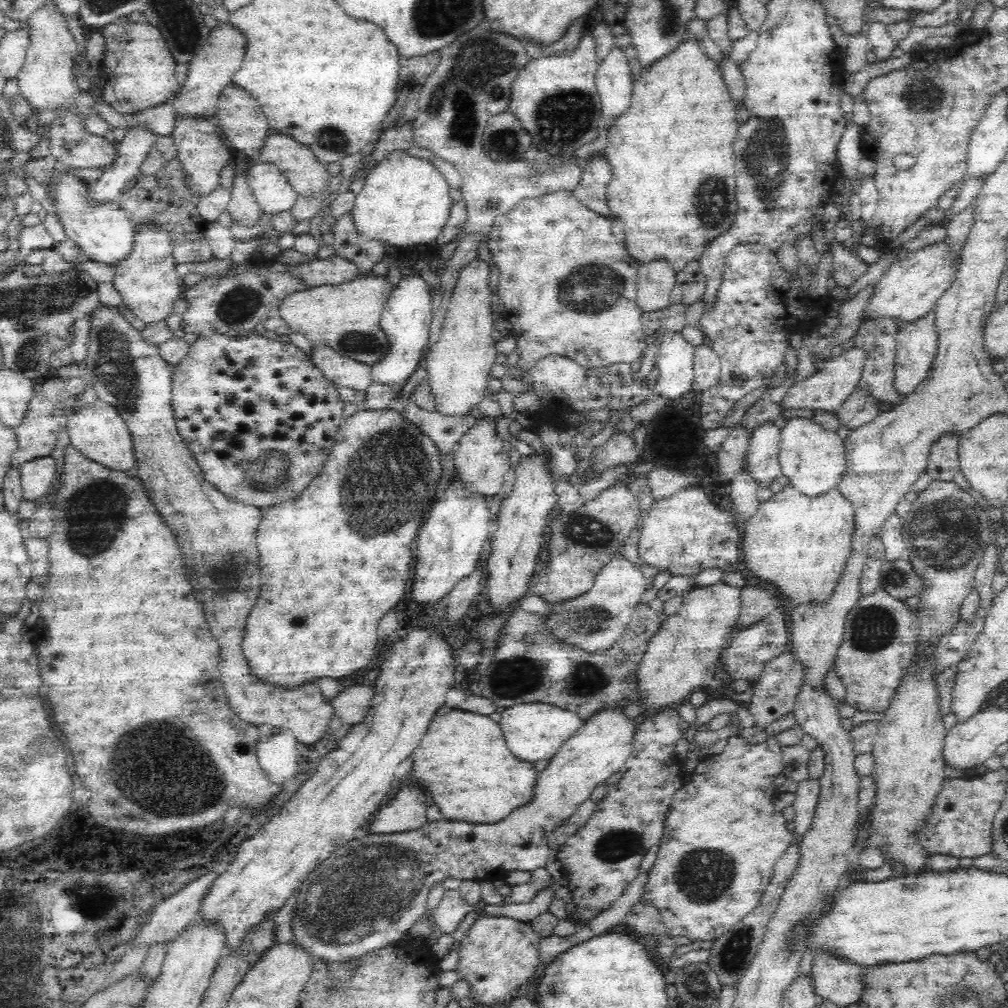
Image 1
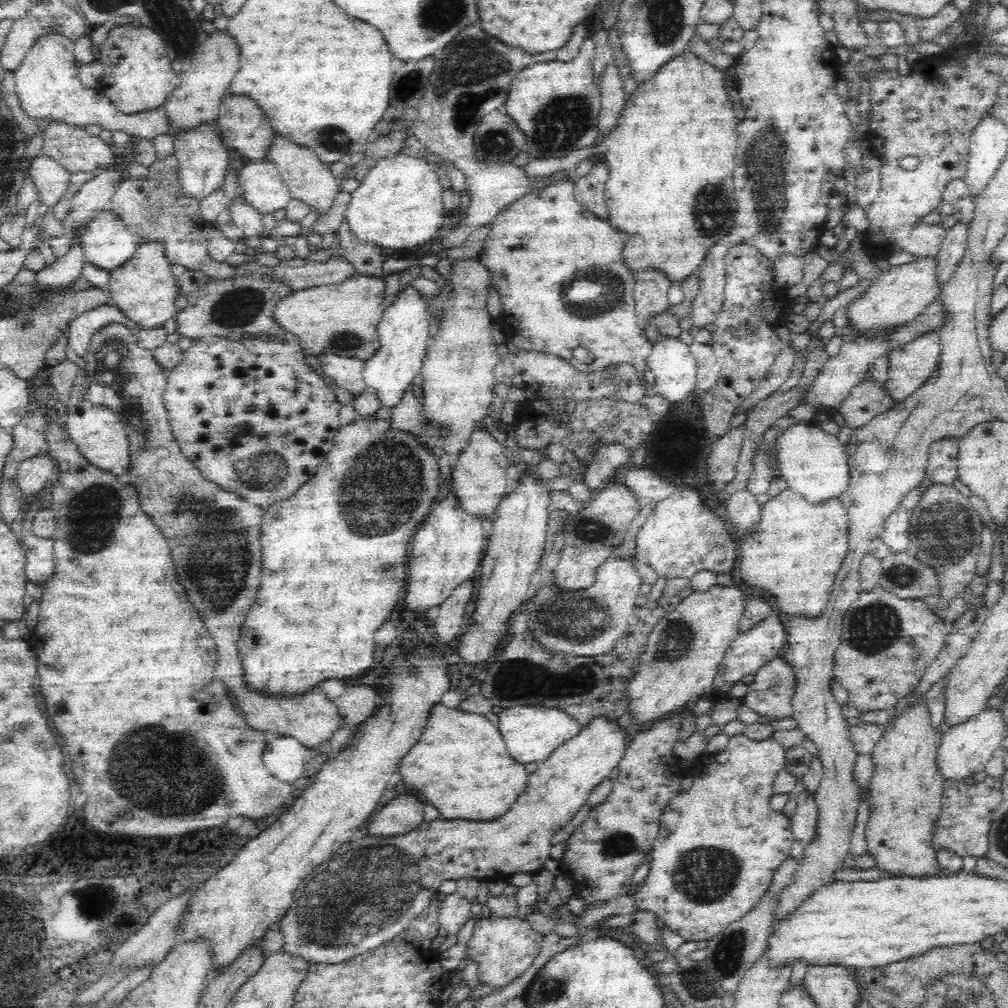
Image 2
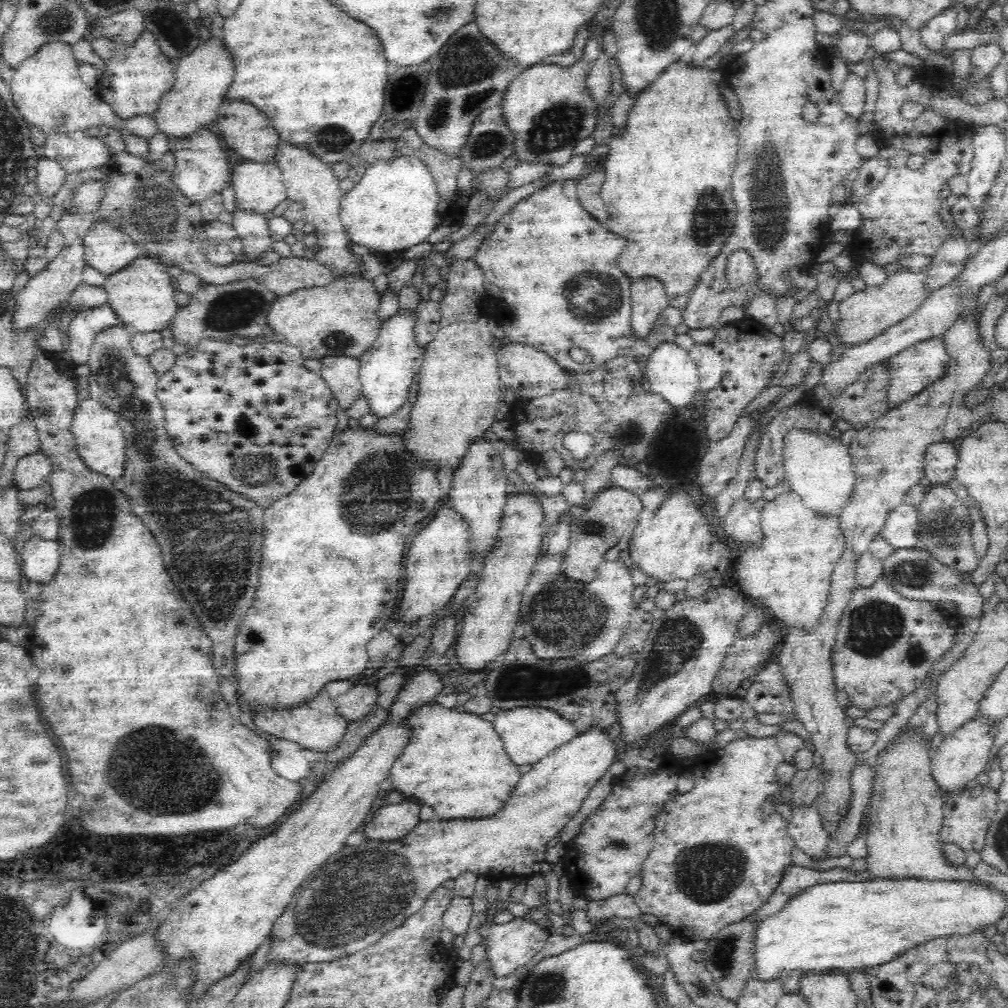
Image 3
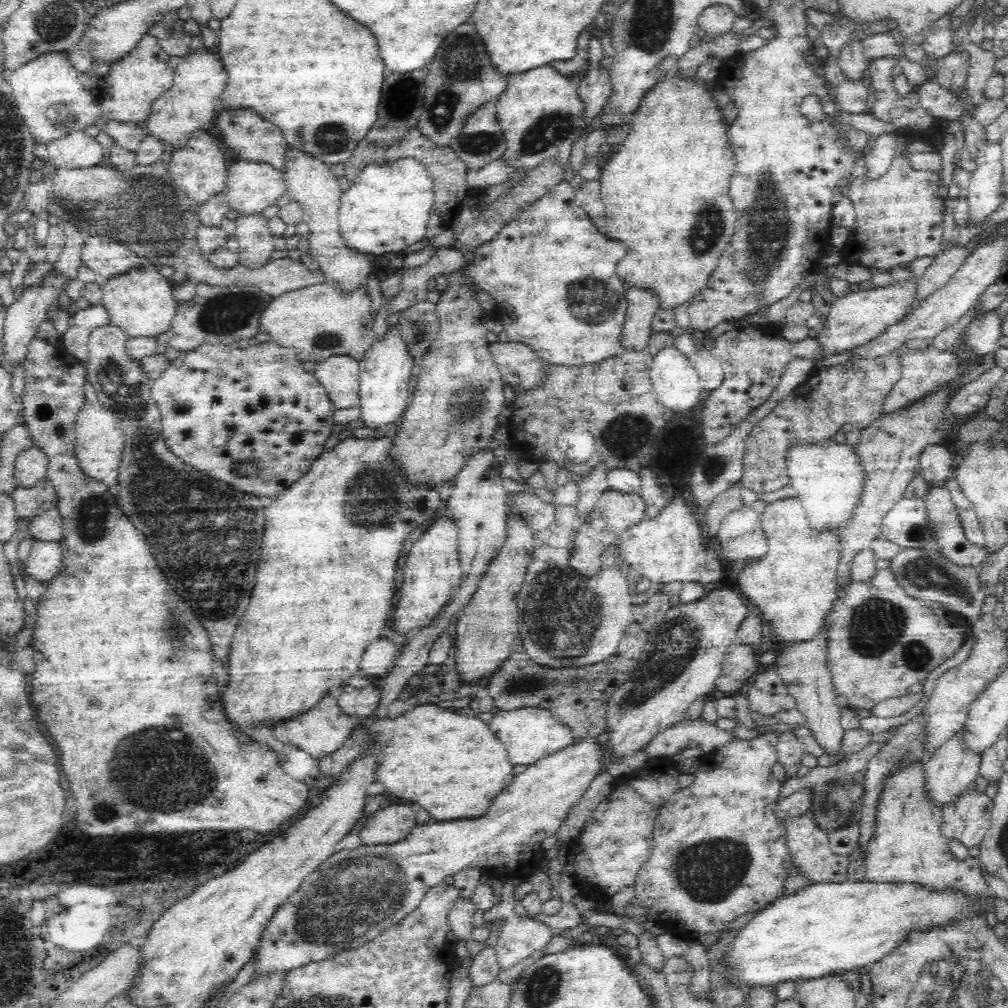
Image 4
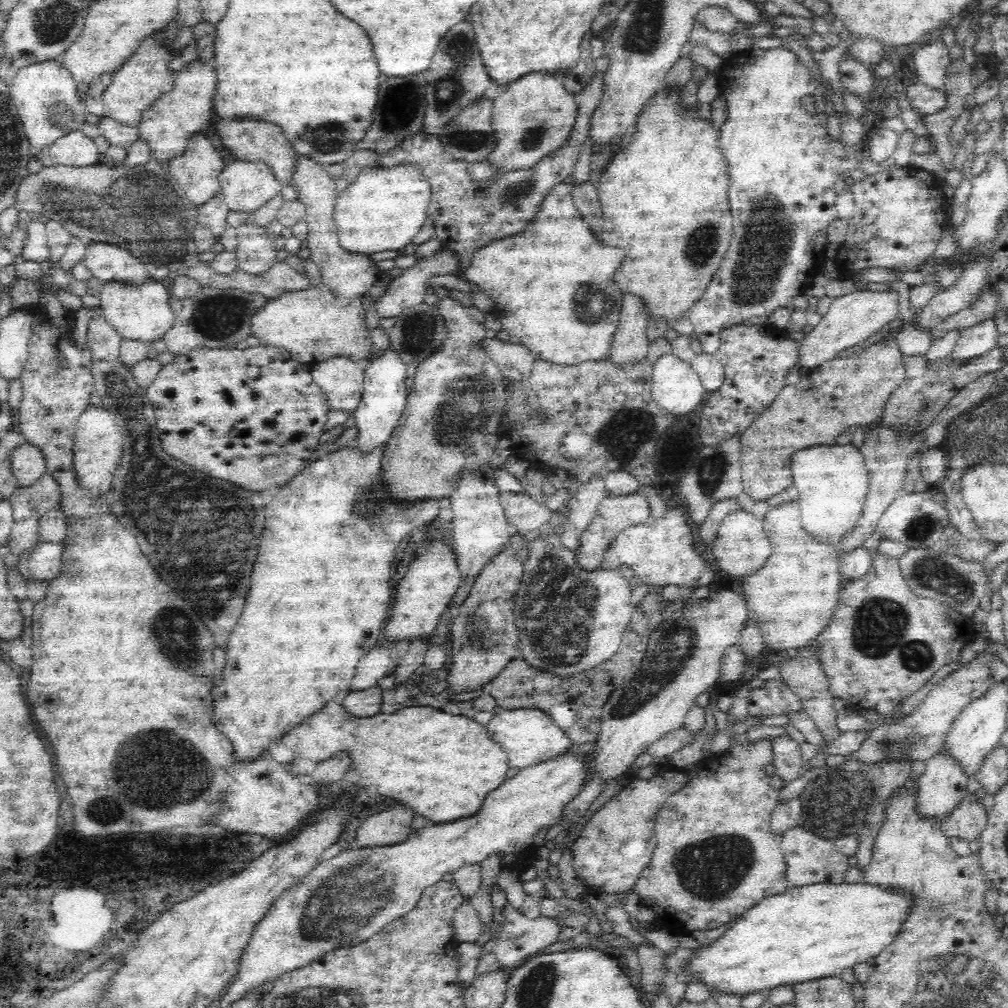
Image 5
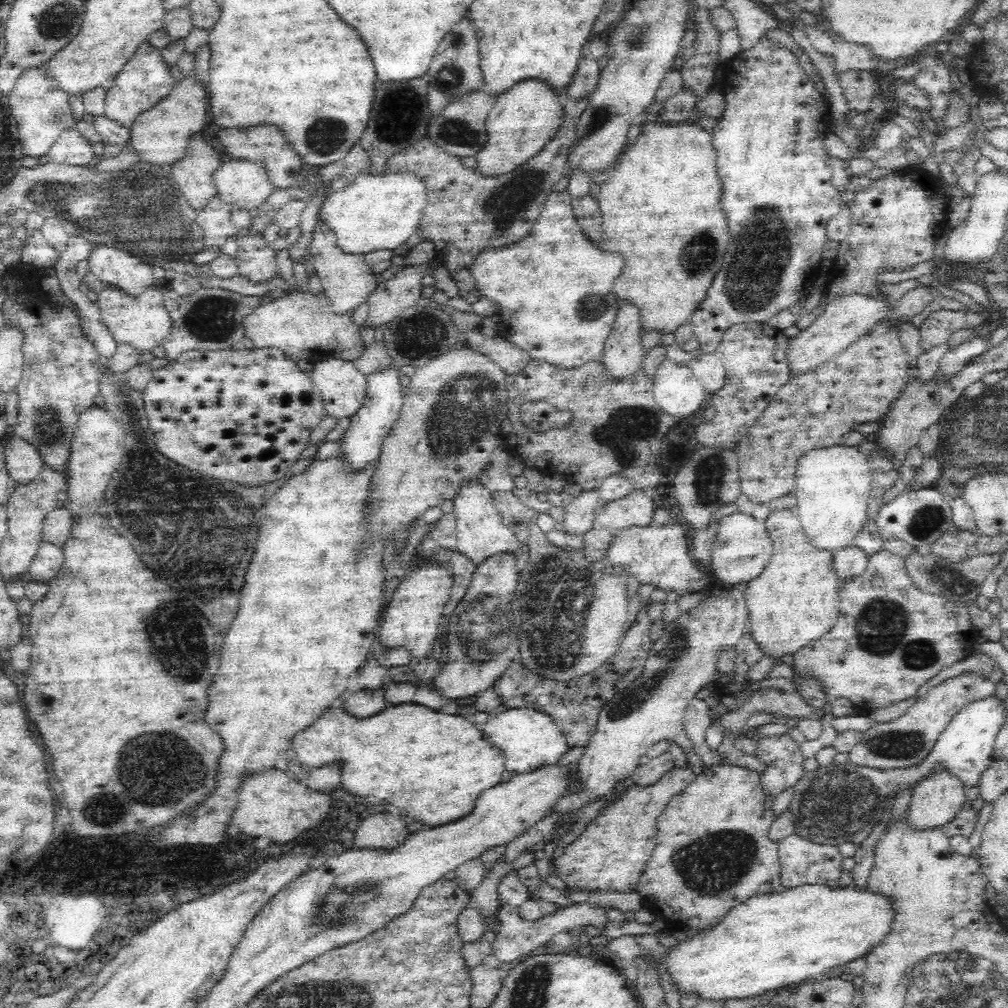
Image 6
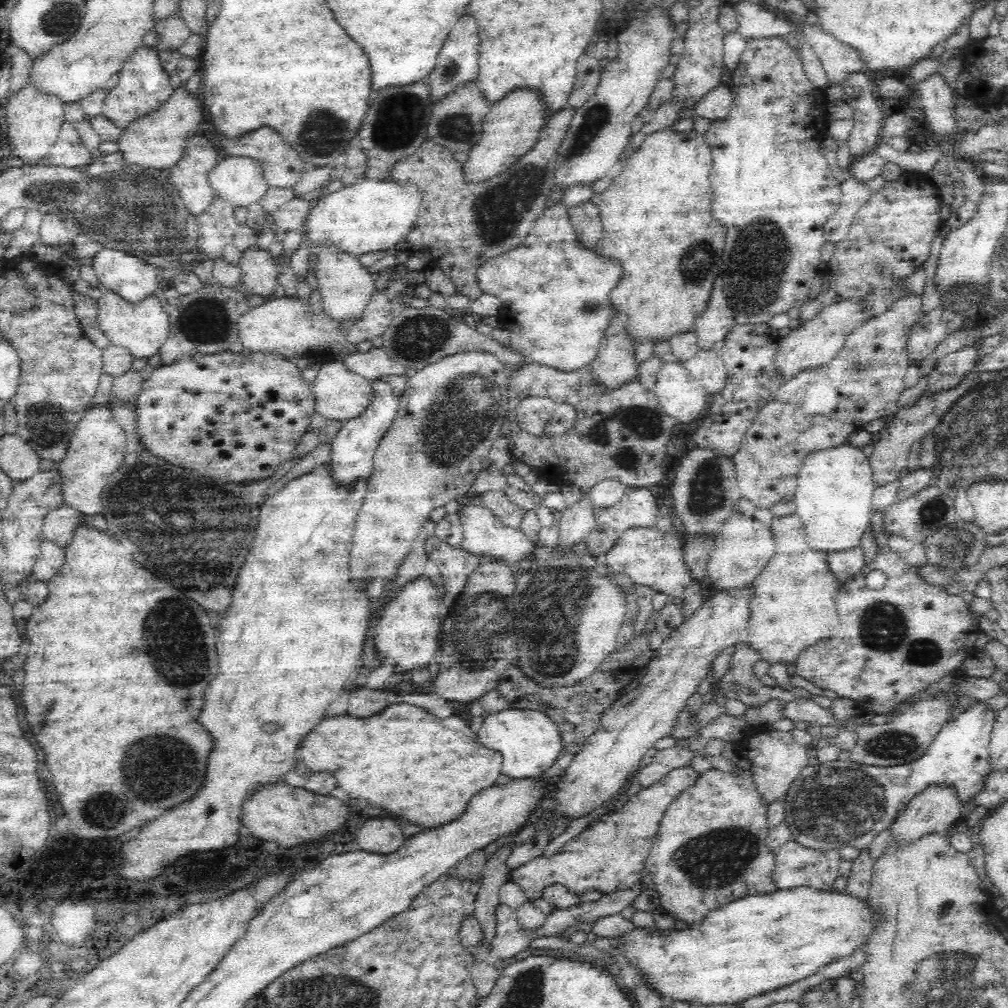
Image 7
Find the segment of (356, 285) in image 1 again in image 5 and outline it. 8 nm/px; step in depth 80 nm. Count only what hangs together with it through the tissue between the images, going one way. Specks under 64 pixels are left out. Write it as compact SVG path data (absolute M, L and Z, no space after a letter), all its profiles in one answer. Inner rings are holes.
M323 283L269 299L250 317L249 325L251 336L260 345L283 348L291 359L302 364L313 365L334 357L362 361L369 355L372 346L370 332L364 323L362 300L358 298L344 308L338 307Z

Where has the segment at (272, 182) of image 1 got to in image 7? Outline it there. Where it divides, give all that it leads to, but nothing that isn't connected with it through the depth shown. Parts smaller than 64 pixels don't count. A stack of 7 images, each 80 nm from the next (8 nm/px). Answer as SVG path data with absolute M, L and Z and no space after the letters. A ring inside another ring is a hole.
M228 155L209 170L207 177L216 196L235 207L248 208L258 203L269 188L264 182L260 161L252 157Z

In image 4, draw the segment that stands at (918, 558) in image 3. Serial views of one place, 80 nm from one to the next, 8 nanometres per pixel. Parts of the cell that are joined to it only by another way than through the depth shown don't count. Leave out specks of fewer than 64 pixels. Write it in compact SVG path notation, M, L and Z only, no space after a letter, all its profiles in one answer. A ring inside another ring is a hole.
M925 547L901 549L890 562L900 586L912 597L942 603L970 622L974 622L982 614L982 604L986 596L980 582L979 567L958 565L939 549L928 550Z

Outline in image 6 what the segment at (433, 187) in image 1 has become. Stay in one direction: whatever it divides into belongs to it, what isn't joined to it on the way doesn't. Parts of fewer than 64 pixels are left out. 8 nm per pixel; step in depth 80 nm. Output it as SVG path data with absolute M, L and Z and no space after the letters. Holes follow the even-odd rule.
M365 171L348 186L333 191L322 201L315 226L331 230L337 246L346 254L364 255L373 250L394 250L417 232L421 212L427 203L422 181L413 174L372 175Z

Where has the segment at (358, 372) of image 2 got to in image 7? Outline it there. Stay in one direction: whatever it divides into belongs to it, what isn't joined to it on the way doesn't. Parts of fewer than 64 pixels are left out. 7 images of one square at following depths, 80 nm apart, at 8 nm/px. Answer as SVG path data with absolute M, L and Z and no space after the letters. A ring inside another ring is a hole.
M338 359L321 362L318 374L310 387L313 391L314 411L324 418L336 419L337 421L358 418L372 404L375 392L370 381L353 372L348 372Z

